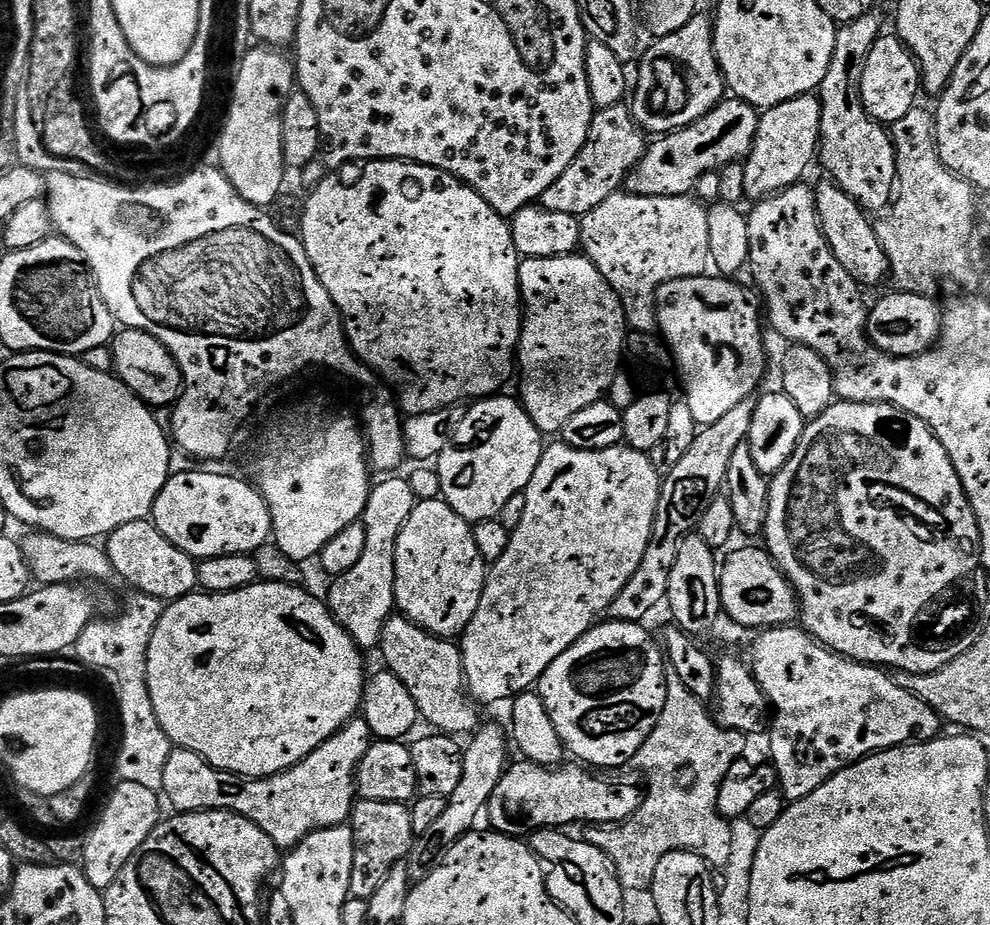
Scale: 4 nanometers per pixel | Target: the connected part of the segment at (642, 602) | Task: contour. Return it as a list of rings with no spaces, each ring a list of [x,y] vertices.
[[[750,395],[738,402],[738,406],[734,406],[734,410],[729,410],[723,418],[718,418],[718,422],[703,425],[696,433],[694,446],[686,450],[678,466],[668,469],[660,485],[652,541],[650,546],[646,546],[646,555],[642,557],[638,570],[634,570],[634,578],[622,586],[622,594],[618,594],[608,608],[608,620],[638,624],[647,621],[647,616],[667,601],[670,570],[674,570],[674,562],[678,562],[680,544],[699,529],[706,510],[710,510],[710,506],[714,506],[716,499],[725,491],[730,457],[748,439],[756,401],[757,397]]]

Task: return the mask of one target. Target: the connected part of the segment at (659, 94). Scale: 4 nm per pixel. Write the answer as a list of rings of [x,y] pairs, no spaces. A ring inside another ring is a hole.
[[[695,14],[680,30],[655,41],[648,53],[643,53],[639,61],[640,73],[634,76],[634,91],[630,96],[630,107],[637,124],[648,134],[667,134],[679,128],[698,122],[726,96],[724,75],[720,72],[720,63],[716,60],[716,46],[712,33],[714,20],[711,15]]]

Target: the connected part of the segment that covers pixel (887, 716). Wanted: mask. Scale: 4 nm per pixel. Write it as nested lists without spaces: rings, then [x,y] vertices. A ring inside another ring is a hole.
[[[800,626],[766,628],[757,636],[760,637],[752,648],[750,667],[774,713],[770,720],[770,763],[776,769],[778,787],[785,801],[801,800],[814,794],[814,790],[818,790],[818,786],[831,776],[874,752],[884,752],[909,742],[934,740],[941,735],[941,716],[926,702],[910,694],[910,690],[902,690],[902,686],[898,686],[896,679],[883,667],[860,664],[848,656],[839,656]]]

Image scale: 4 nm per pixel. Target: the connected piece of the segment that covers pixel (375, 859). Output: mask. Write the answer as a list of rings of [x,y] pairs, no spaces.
[[[357,799],[352,805],[350,827],[354,838],[354,870],[350,874],[348,894],[351,899],[369,901],[395,864],[407,861],[408,854],[412,850],[412,841],[417,837],[412,825],[412,810],[408,804]]]

